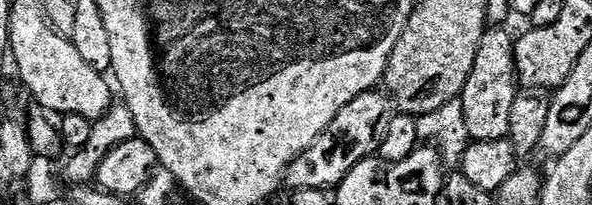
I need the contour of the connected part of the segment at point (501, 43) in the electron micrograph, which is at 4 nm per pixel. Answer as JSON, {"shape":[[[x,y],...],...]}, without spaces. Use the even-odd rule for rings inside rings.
{"shape":[[[505,28],[486,29],[479,40],[479,50],[471,76],[463,84],[460,100],[463,106],[463,124],[465,133],[474,142],[508,138],[511,124],[511,104],[519,96],[517,65],[513,59],[514,35],[509,35]]]}

